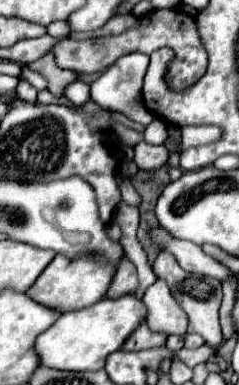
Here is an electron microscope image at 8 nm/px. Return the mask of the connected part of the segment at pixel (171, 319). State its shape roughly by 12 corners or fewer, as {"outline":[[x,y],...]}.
{"outline":[[158,279],[142,297],[152,331],[186,333],[188,315]]}

